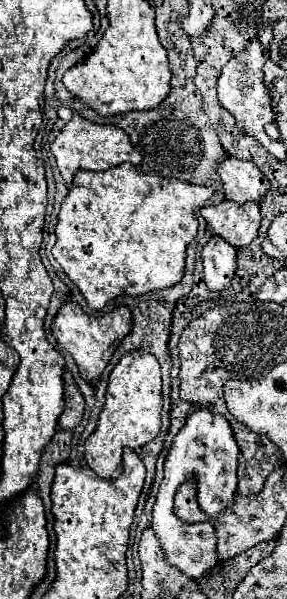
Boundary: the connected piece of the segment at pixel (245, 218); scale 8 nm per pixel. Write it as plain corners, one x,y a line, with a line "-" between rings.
220,203
214,207
204,207
200,215
206,219
210,231
226,239
232,247
248,247
258,237
260,227
260,207
248,203
248,207
236,207
236,203

